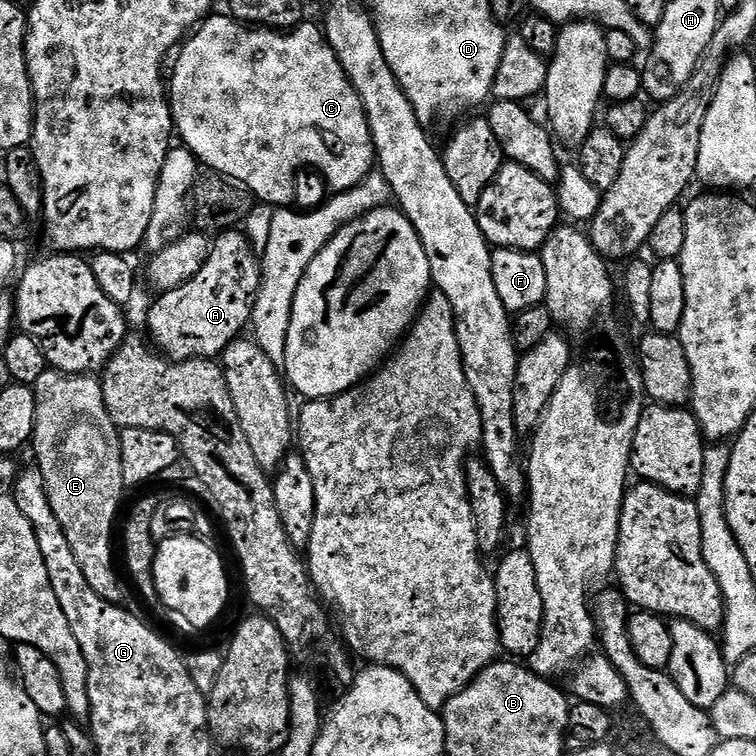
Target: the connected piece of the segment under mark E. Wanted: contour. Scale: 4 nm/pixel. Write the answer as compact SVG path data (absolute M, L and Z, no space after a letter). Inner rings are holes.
M49 370L42 374L42 378L38 378L34 391L36 425L32 431L30 448L36 451L35 467L40 469L42 478L46 478L46 498L50 498L50 510L54 510L58 526L62 526L62 534L66 534L66 542L70 542L70 550L74 550L74 558L82 574L86 574L90 590L111 604L123 605L124 588L112 565L112 527L116 524L126 485L122 474L120 429L104 405L104 385L92 374L71 376L68 372Z

